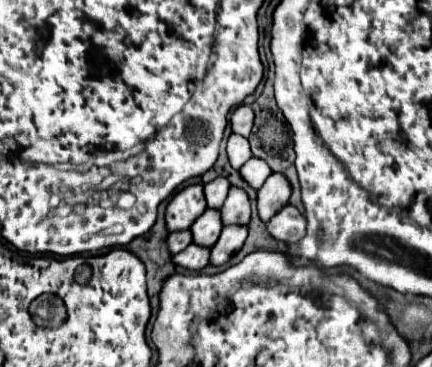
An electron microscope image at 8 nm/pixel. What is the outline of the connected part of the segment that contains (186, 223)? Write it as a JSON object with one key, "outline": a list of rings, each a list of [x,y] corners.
{"outline":[[[200,183],[188,185],[178,191],[166,207],[166,227],[168,231],[188,229],[206,211],[204,187]]]}

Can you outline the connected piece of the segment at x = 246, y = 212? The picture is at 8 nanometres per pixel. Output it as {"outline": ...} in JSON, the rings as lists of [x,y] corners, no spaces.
{"outline":[[[230,187],[228,197],[226,197],[226,205],[222,205],[222,223],[224,225],[232,225],[232,223],[248,223],[250,221],[250,199],[246,195],[244,189],[240,187]]]}

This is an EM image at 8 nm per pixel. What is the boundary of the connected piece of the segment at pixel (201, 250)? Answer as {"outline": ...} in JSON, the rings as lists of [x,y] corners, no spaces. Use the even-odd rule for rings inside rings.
{"outline":[[[192,243],[174,257],[174,263],[186,269],[202,269],[210,261],[210,251],[210,247],[196,247],[196,243]]]}

